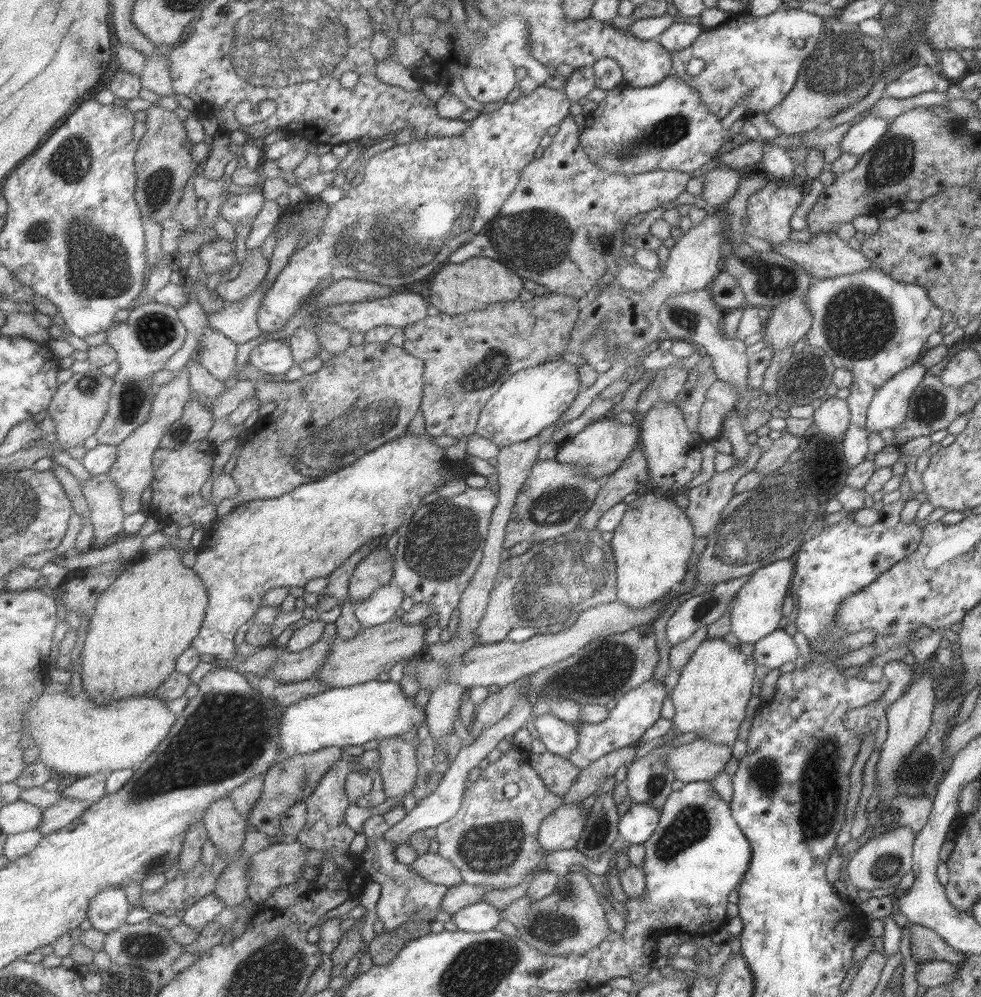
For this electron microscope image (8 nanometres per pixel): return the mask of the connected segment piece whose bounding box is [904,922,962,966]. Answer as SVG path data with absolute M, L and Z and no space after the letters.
M911 922L904 927L911 933L910 954L915 962L944 960L951 965L961 965L962 956L933 930Z

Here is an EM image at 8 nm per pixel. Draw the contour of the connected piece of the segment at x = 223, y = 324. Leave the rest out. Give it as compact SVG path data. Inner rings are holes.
M275 281L266 287L259 286L245 299L231 302L221 312L208 313L210 326L238 344L255 340L262 333L258 323L259 309L269 290L273 290L273 284Z

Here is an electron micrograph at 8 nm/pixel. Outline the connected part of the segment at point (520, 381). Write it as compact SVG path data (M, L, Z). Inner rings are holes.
M563 358L547 362L515 373L495 393L485 405L478 420L477 433L506 447L537 437L548 426L555 424L563 416L563 410L580 390L577 372L573 364L565 364Z

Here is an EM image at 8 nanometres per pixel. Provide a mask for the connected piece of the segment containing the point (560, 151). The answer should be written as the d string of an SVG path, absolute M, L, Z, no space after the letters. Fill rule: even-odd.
M569 114L563 118L563 122L555 137L553 137L551 145L544 149L545 152L538 160L532 162L532 164L524 170L522 182L518 184L518 188L514 190L514 193L510 196L510 200L506 202L506 206L503 206L501 213L486 226L486 229L483 230L473 242L469 242L469 244L464 245L462 249L457 250L457 252L450 257L449 262L462 264L474 257L493 258L519 274L525 281L534 281L551 293L563 294L583 301L587 292L591 290L591 287L606 274L607 266L605 266L603 256L605 256L605 252L607 252L607 248L609 248L609 244L611 244L611 236L613 236L613 232L617 230L617 226L620 224L627 225L627 222L635 217L635 215L645 214L650 211L653 212L657 207L674 201L678 197L678 194L684 191L685 183L691 176L690 173L682 173L676 170L654 170L639 174L610 173L609 171L603 170L603 167L594 165L590 156L586 153L586 150L583 150L582 144L579 142L579 134L582 133L582 130L583 125L577 126L573 121L572 115Z

